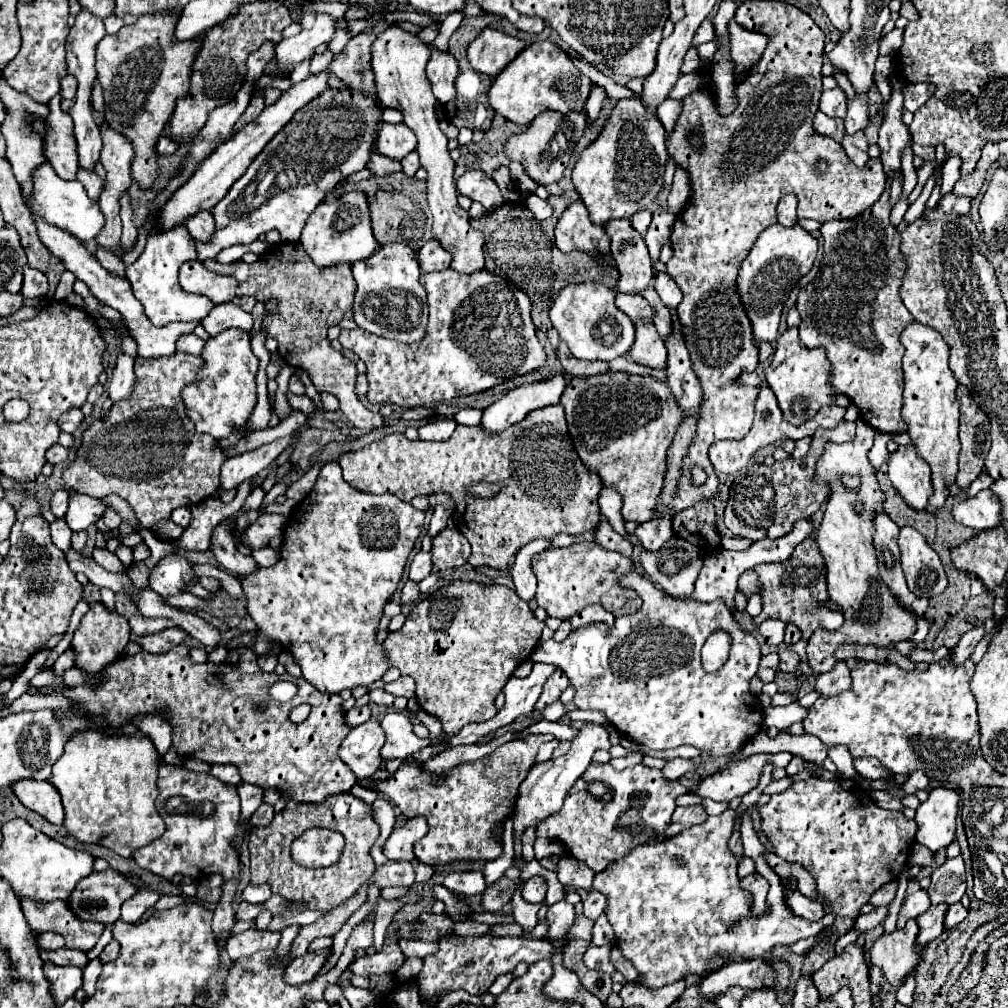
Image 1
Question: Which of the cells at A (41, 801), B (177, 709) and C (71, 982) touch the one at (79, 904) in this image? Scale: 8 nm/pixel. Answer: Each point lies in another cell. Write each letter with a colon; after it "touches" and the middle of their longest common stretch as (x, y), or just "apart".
A: apart
B: apart
C: apart

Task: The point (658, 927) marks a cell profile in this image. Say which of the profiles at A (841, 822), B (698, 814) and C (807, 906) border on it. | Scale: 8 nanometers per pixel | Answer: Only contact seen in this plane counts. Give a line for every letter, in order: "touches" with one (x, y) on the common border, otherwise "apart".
A: touches (834, 919)
B: touches (688, 827)
C: touches (803, 917)

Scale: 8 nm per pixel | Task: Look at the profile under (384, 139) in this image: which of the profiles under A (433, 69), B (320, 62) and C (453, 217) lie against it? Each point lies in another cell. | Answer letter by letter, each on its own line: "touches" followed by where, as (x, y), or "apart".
A: apart
B: apart
C: touches (414, 134)

